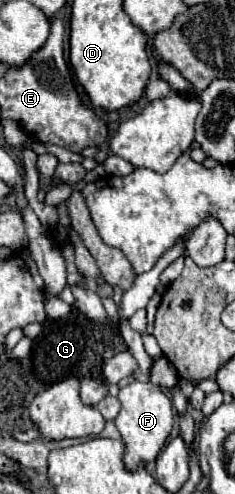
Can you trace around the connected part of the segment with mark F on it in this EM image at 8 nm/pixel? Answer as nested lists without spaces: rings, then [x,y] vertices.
[[[134,381],[126,387],[122,387],[118,399],[122,403],[122,409],[114,423],[122,435],[122,441],[126,443],[124,463],[126,463],[126,467],[134,469],[138,463],[154,461],[158,451],[164,447],[164,443],[174,427],[174,407],[172,407],[170,397],[160,387],[156,387],[152,383],[140,383],[140,381]]]

